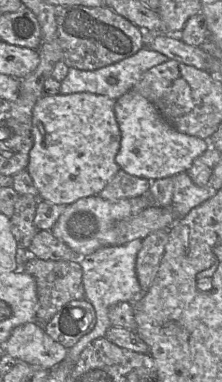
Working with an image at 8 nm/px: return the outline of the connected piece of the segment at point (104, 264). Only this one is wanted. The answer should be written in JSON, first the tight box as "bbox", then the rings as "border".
{"bbox":[68,239,143,354],"border":[[[135,239],[123,245],[105,246],[87,256],[80,257],[85,299],[95,309],[96,323],[90,332],[83,335],[73,347],[68,349],[69,353],[78,354],[90,342],[106,335],[106,331],[112,326],[108,316],[111,306],[125,301],[132,303],[143,294],[135,270],[136,257],[141,246],[142,239]]]}

